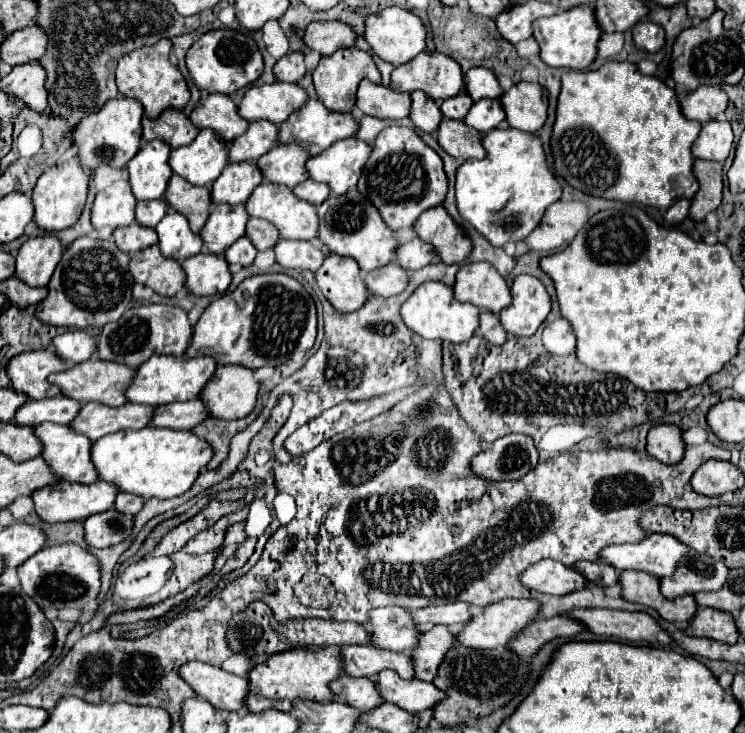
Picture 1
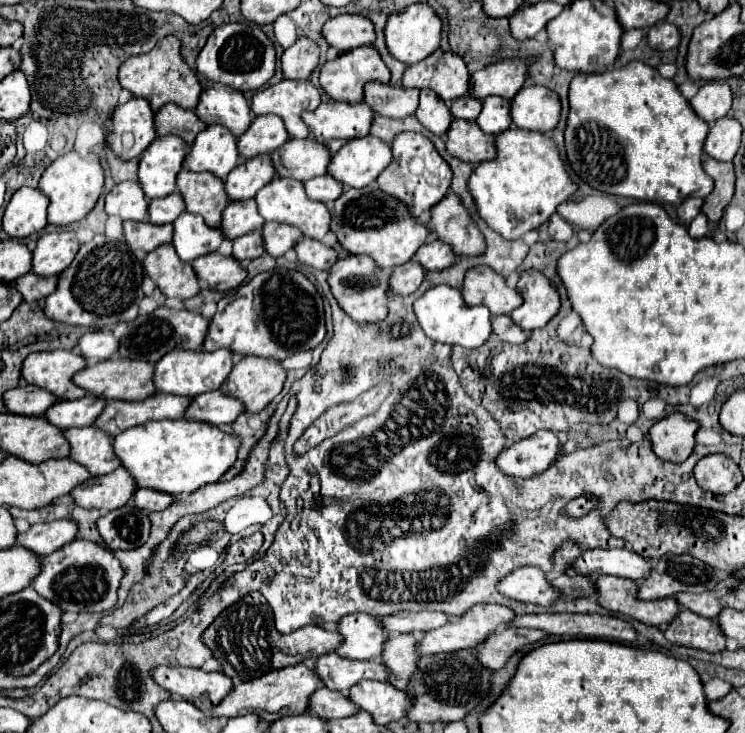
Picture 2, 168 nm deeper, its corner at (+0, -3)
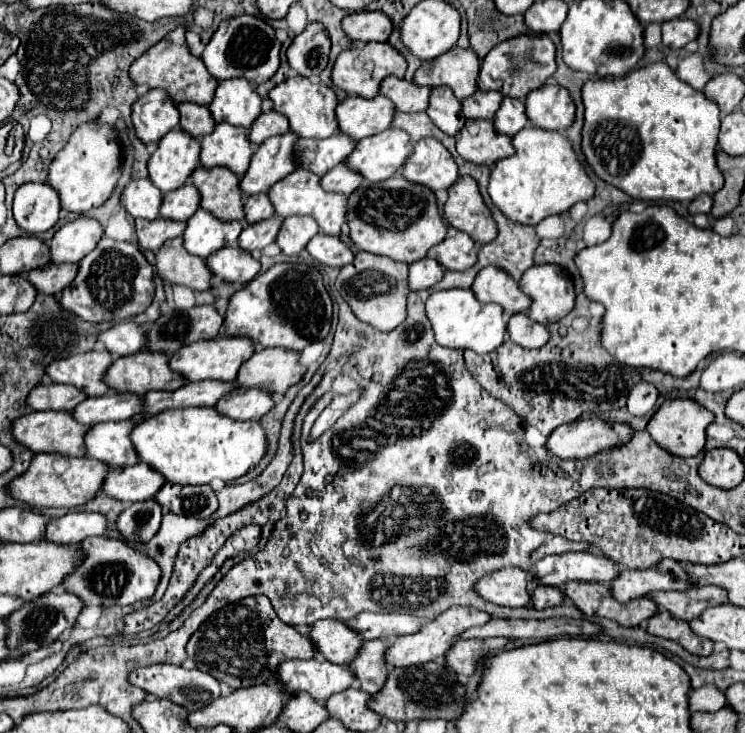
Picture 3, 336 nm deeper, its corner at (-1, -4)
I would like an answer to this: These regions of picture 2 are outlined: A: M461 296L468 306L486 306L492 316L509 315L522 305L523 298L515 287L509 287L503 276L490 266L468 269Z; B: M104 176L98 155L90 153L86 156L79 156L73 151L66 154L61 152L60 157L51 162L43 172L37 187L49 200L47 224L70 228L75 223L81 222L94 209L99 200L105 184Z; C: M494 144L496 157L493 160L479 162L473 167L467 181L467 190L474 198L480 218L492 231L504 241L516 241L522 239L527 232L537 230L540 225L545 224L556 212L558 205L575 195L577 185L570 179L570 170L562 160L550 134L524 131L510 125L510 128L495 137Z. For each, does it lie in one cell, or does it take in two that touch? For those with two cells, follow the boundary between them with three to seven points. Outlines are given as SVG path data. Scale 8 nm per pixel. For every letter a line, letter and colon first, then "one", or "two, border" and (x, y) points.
A: one
B: one
C: one

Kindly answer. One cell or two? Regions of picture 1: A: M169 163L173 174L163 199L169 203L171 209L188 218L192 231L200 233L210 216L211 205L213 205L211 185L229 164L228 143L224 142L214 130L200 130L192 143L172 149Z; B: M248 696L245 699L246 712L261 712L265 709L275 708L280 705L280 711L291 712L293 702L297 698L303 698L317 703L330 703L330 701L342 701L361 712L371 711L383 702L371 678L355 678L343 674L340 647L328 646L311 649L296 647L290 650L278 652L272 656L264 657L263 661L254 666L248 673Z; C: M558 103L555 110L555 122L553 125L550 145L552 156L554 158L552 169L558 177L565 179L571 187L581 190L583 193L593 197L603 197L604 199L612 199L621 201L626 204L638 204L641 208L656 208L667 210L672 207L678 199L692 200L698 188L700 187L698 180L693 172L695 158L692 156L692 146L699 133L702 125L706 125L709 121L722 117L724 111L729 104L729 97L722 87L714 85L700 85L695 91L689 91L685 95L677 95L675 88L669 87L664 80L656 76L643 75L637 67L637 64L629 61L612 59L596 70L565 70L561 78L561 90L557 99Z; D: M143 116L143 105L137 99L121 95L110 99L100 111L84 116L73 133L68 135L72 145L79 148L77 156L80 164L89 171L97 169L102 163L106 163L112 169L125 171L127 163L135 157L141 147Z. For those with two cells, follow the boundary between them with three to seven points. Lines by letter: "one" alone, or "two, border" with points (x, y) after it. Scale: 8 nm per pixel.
A: two, border (173, 174), (179, 174), (194, 184), (210, 188)
B: two, border (343, 674), (334, 678), (328, 684), (333, 700)
C: two, border (680, 96), (678, 101), (681, 112), (687, 118), (697, 120), (701, 125)
D: one

